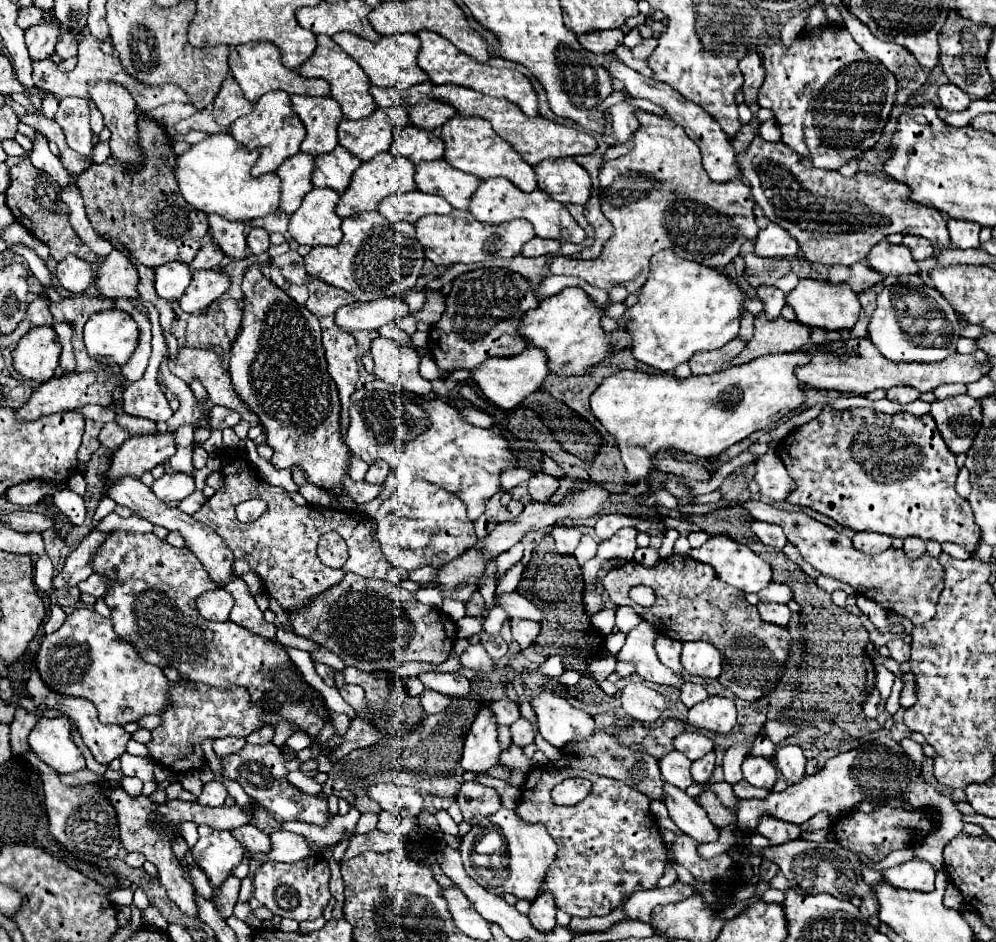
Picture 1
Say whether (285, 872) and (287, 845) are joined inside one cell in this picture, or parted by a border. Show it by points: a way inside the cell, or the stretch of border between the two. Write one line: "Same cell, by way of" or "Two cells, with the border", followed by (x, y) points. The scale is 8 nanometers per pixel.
Two cells, with the border (261, 864), (266, 863), (267, 861), (296, 863), (297, 861), (306, 860), (307, 857), (323, 855)

